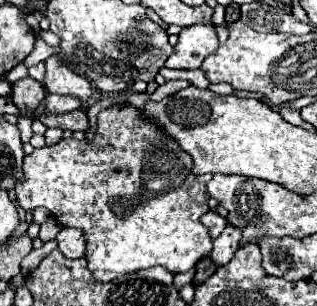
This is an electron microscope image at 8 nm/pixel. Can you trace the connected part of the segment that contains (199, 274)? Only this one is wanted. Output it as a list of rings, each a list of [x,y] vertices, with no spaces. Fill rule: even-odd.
[[[210,258],[200,260],[200,264],[196,264],[196,276],[194,276],[192,284],[194,284],[194,286],[202,284],[206,278],[210,278],[210,276],[212,276],[212,272],[214,272],[214,270],[216,270],[216,266],[212,264],[212,260],[210,260]]]

